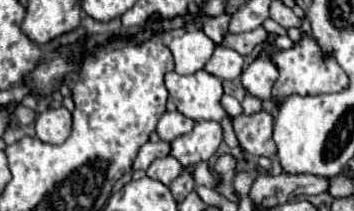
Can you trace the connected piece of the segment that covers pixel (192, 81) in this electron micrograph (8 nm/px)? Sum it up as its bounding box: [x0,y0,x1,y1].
[166,69,228,121]

